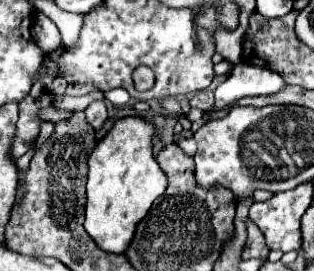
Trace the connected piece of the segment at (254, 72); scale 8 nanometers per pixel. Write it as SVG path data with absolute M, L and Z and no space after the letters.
M237 63L231 71L231 75L227 77L227 81L223 81L217 89L215 89L215 105L211 111L205 113L205 117L201 119L203 123L207 123L213 111L219 111L223 107L231 107L235 105L241 97L247 95L271 95L281 91L283 87L287 87L285 79L267 69L267 67L255 67L249 63Z

